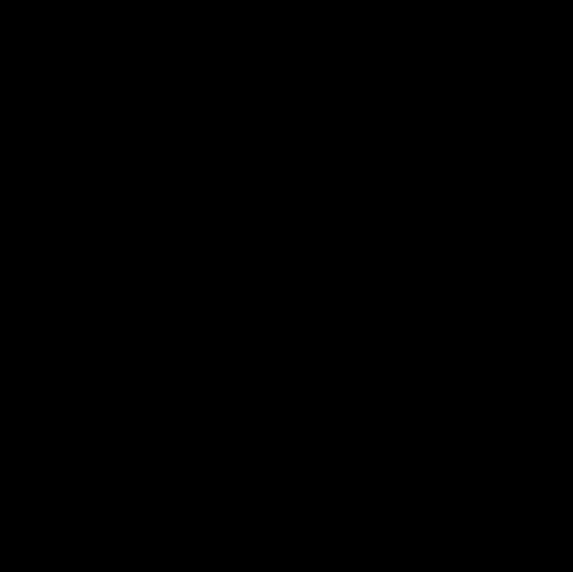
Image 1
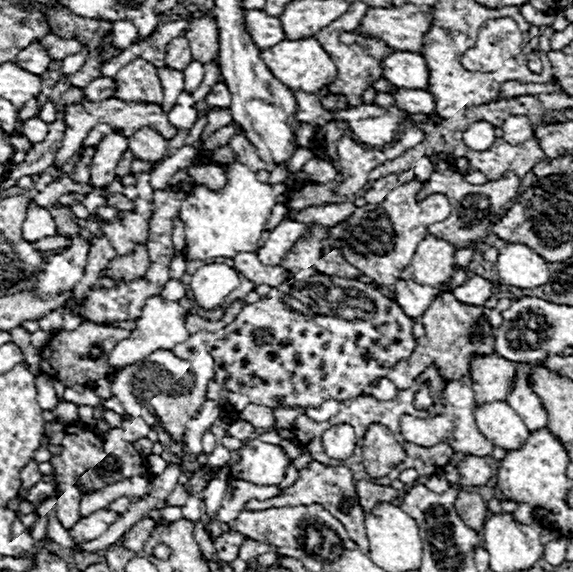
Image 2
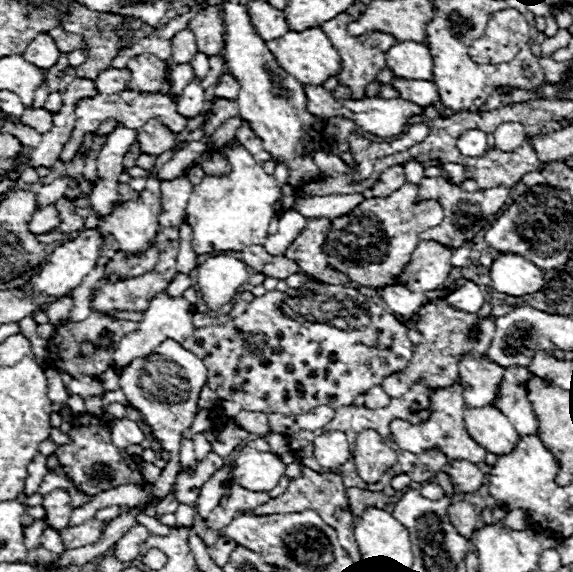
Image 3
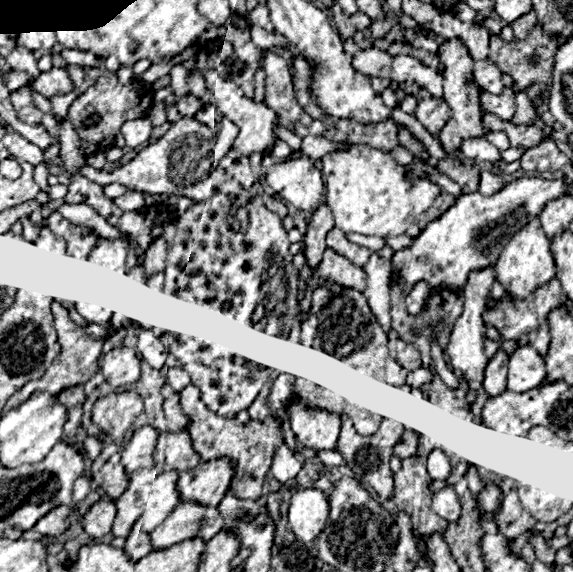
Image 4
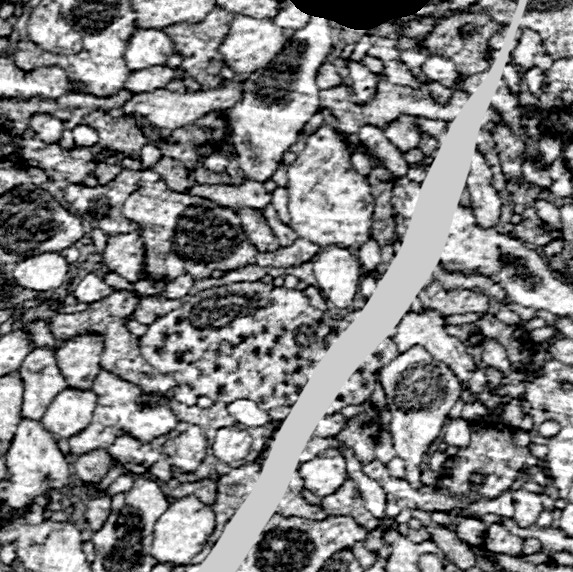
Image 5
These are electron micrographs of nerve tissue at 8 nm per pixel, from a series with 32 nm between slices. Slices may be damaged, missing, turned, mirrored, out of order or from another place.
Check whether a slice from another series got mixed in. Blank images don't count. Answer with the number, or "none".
none

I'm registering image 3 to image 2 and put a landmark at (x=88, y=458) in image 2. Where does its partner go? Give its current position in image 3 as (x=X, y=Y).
(x=95, y=451)

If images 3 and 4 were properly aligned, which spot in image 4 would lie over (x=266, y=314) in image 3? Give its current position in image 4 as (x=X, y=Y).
(x=266, y=231)

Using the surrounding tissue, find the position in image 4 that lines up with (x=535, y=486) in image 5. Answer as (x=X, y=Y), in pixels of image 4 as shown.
(x=76, y=72)

